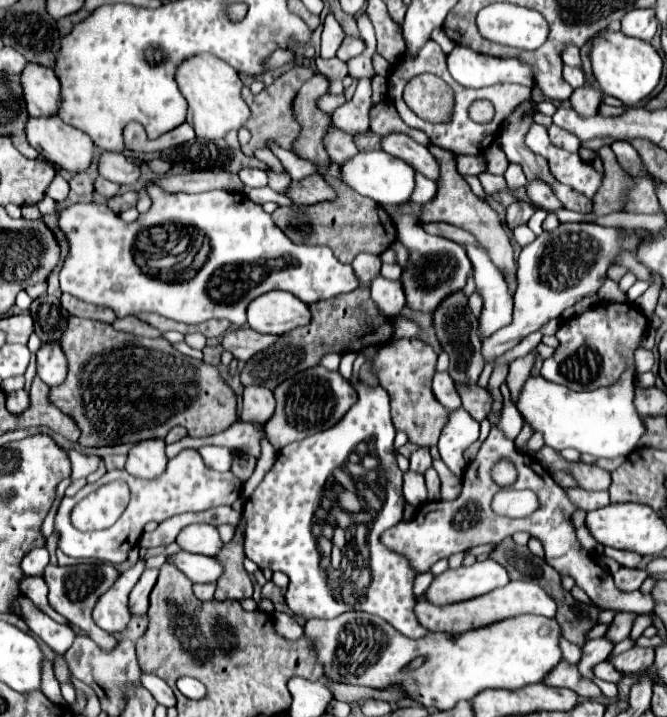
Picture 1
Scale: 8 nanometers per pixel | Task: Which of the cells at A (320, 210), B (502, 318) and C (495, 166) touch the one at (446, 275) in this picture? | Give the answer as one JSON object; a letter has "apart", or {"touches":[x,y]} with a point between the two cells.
{"A":{"touches":[396,229]},"B":{"touches":[467,255]},"C":"apart"}

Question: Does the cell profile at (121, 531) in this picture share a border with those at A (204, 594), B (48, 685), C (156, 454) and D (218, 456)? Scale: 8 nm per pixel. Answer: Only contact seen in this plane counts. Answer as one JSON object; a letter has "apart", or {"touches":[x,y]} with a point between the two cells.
{"A":"apart","B":"apart","C":{"touches":[147,479]},"D":{"touches":[208,466]}}

